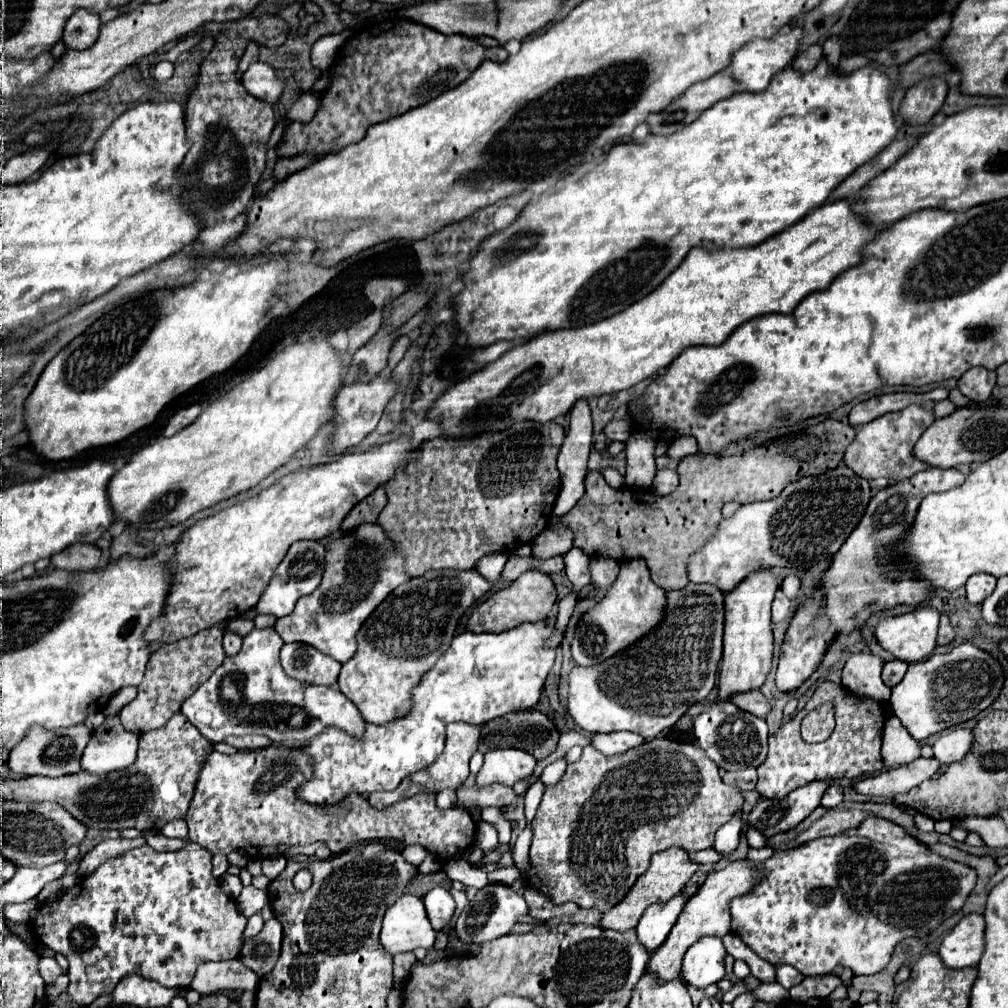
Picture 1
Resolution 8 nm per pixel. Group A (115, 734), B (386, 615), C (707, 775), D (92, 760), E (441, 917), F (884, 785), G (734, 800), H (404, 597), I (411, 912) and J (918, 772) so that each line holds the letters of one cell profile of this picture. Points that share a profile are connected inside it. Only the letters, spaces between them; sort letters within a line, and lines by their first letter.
A D
B H
C G
E
F J
I

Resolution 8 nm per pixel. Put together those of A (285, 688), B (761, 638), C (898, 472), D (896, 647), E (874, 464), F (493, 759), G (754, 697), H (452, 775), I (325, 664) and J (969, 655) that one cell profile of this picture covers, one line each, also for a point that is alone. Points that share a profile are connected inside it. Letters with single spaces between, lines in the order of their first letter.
A
B
C E
D
F
G
H
I
J

